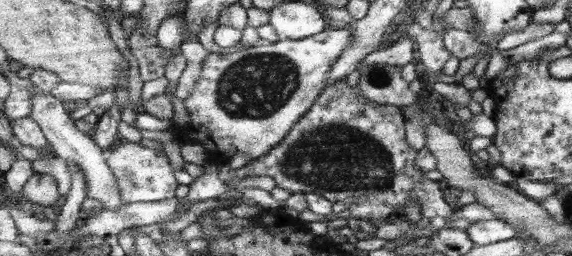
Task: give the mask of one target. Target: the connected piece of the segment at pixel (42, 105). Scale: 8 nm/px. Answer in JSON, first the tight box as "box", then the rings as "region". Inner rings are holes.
{"box":[30,91,123,210],"region":[[[33,91],[33,103],[30,117],[32,117],[43,130],[48,144],[52,147],[55,156],[62,158],[66,163],[74,163],[86,181],[86,196],[102,202],[106,210],[117,210],[123,205],[122,197],[117,187],[117,178],[106,162],[106,152],[103,151],[91,137],[91,133],[83,133],[72,121],[71,114],[64,109],[63,101],[58,100],[51,92]]]}

